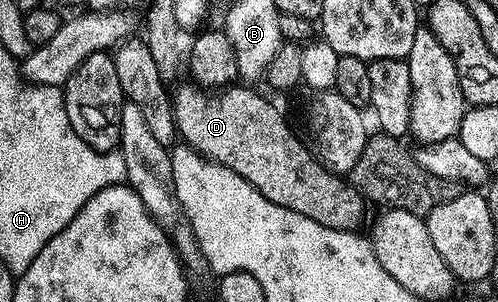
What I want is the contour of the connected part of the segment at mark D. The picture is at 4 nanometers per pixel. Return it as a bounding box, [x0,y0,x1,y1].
[173,85,367,232]

